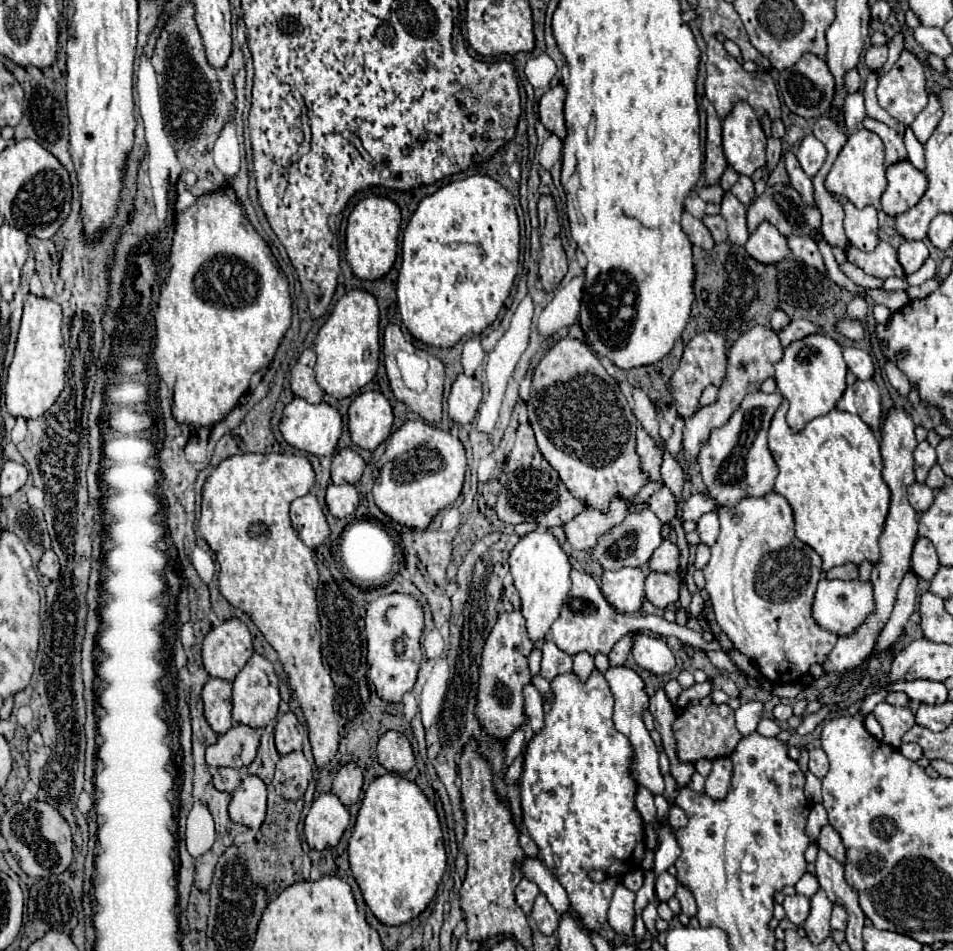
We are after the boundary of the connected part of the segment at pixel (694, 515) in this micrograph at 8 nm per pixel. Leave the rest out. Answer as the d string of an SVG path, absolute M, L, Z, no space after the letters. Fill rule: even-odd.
M693 494L683 504L683 518L697 522L699 516L711 512L715 508L715 502L707 494Z

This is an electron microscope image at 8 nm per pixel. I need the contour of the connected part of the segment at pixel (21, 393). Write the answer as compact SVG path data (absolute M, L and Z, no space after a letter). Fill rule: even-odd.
M29 294L23 308L15 356L9 366L5 382L7 412L13 418L35 420L35 416L43 416L55 404L63 386L65 386L65 346L61 336L61 306L55 304L53 300L35 298L33 294Z

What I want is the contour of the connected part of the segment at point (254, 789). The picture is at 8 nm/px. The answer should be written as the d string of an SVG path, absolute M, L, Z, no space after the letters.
M249 774L241 786L233 792L229 804L229 816L233 822L257 830L265 820L267 808L267 786L259 776Z

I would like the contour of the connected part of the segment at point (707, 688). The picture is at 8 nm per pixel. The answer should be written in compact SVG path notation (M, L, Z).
M707 680L705 684L693 684L691 688L685 688L681 690L681 694L677 696L677 702L675 702L675 710L681 710L685 708L691 700L701 700L705 696L711 694L711 682Z

